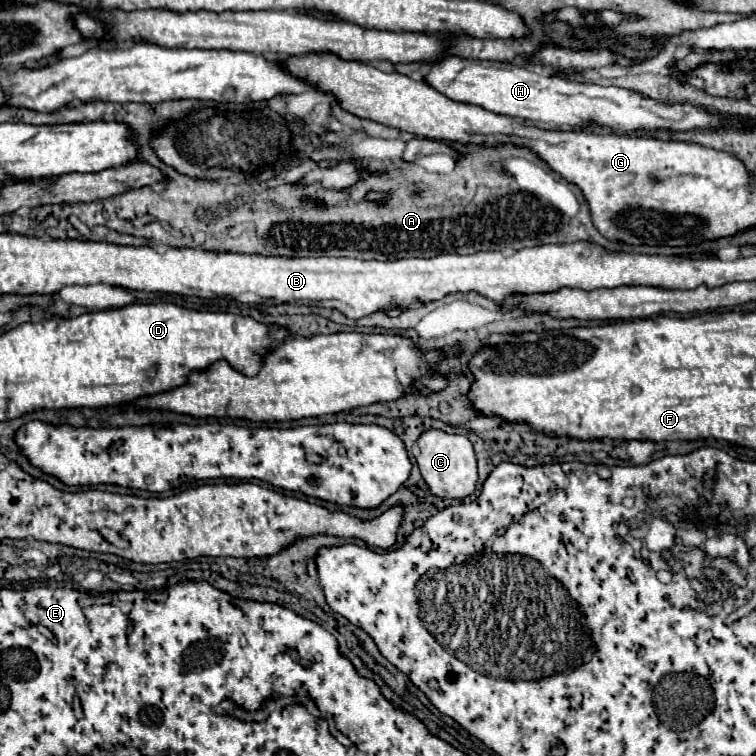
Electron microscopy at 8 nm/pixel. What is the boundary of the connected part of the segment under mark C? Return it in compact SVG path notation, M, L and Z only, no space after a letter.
M424 431L418 439L420 455L416 463L420 467L420 475L428 485L428 491L440 499L464 499L474 493L478 473L476 473L476 455L472 443L464 435L450 435L444 431Z

